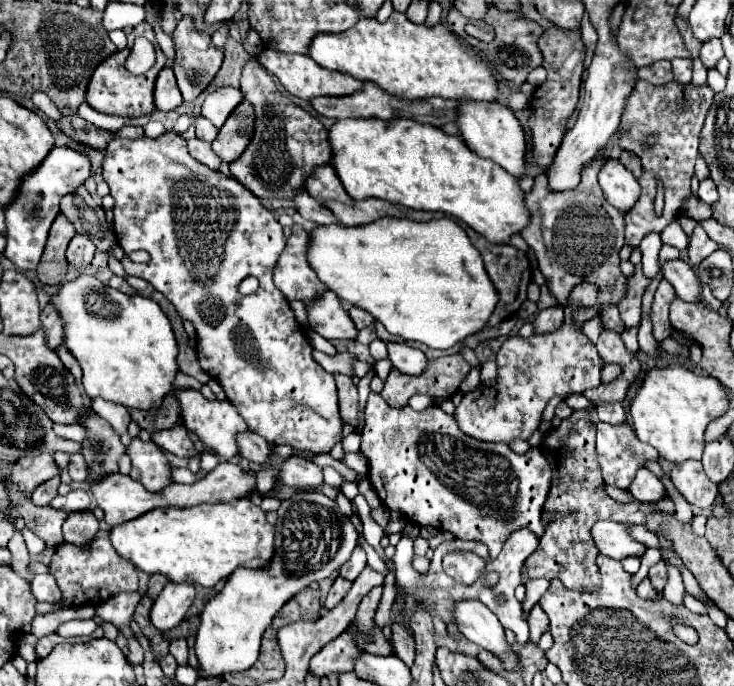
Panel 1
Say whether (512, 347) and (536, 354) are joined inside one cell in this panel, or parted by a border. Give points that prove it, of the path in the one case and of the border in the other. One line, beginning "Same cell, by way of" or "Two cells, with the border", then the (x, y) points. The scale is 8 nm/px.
Same cell, by way of (524, 349)

